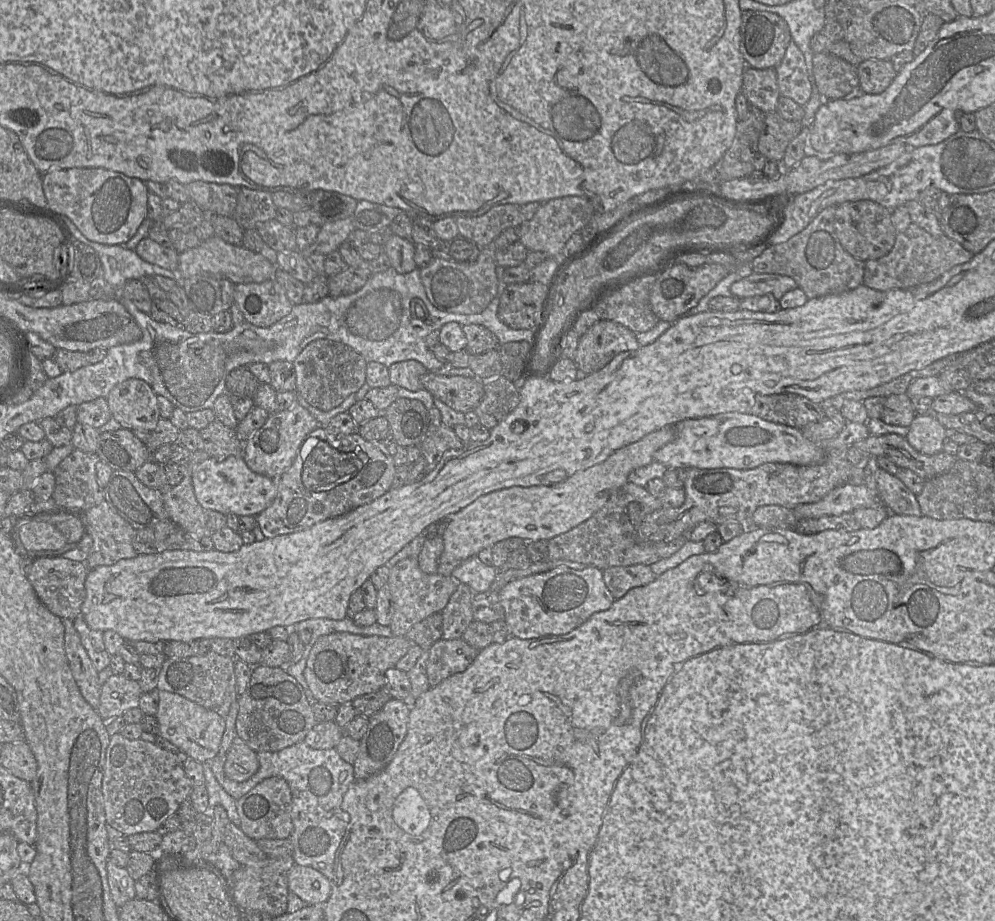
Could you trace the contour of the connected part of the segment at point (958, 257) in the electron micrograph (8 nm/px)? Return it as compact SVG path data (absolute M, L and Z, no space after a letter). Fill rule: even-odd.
M917 224L898 232L892 249L878 259L865 261L863 284L880 291L911 288L931 282L953 267L971 260L973 253L945 235L933 236Z

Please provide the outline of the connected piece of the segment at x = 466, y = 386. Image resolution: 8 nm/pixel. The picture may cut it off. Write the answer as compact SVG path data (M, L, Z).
M427 371L421 378L421 384L434 398L461 413L474 410L483 397L483 381L474 377Z

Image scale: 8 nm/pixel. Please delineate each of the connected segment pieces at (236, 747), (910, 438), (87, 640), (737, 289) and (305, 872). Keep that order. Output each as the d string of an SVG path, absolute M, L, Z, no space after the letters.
M236 736L227 753L224 764L224 773L227 778L244 782L250 779L259 769L257 753Z
M916 414L909 426L906 439L918 452L935 455L943 451L947 429L932 415Z
M82 614L73 620L73 624L95 669L100 672L110 665L111 655L107 652L104 644L104 631L90 628Z
M752 273L731 287L732 296L743 299L752 296L771 294L779 300L786 292L797 288L796 281L785 275Z
M294 863L288 876L289 891L307 905L325 905L331 895L331 882L321 872L310 866Z

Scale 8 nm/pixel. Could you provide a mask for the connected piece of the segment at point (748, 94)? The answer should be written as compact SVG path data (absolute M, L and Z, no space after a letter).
M746 67L741 92L751 106L759 108L764 113L776 111L780 92L775 68Z

